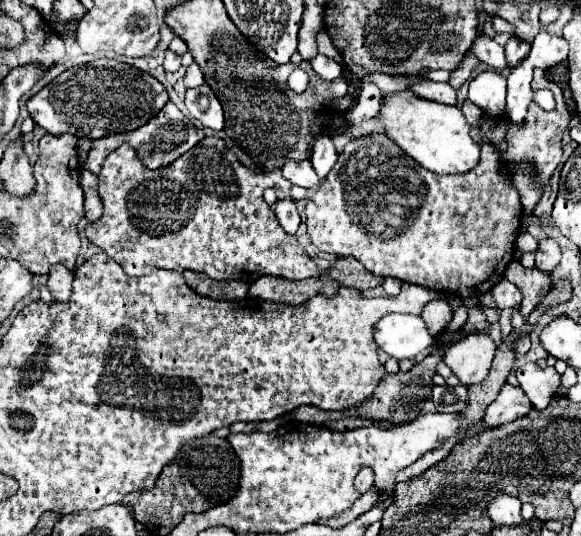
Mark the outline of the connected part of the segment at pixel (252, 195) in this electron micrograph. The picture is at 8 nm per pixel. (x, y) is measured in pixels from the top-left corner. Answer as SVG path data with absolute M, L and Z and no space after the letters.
M209 135L193 149L183 153L171 165L161 169L147 169L137 159L135 149L123 143L103 163L99 173L99 195L103 199L103 217L85 229L91 243L99 245L113 257L127 275L143 275L147 269L175 269L175 271L201 271L217 281L243 279L257 281L261 275L277 275L285 279L319 277L315 259L305 253L295 235L289 235L279 225L275 213L263 201L263 191L273 187L289 193L291 183L281 171L253 171L239 163L235 153L223 143L221 137Z

